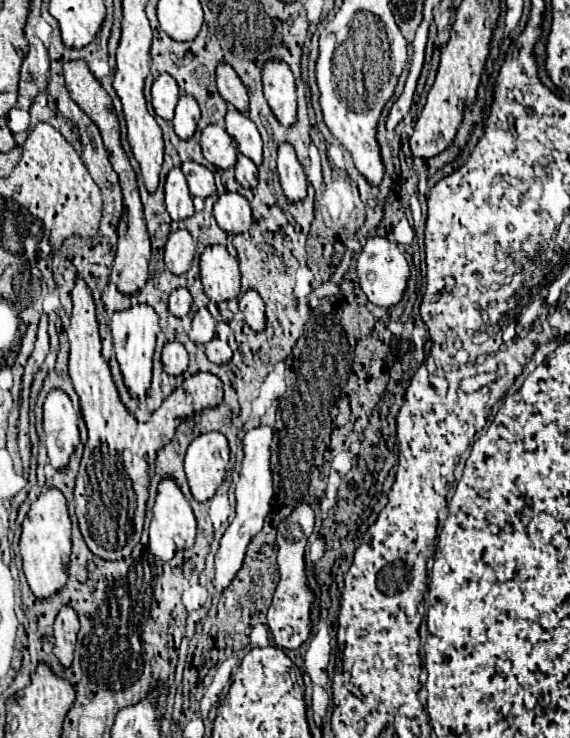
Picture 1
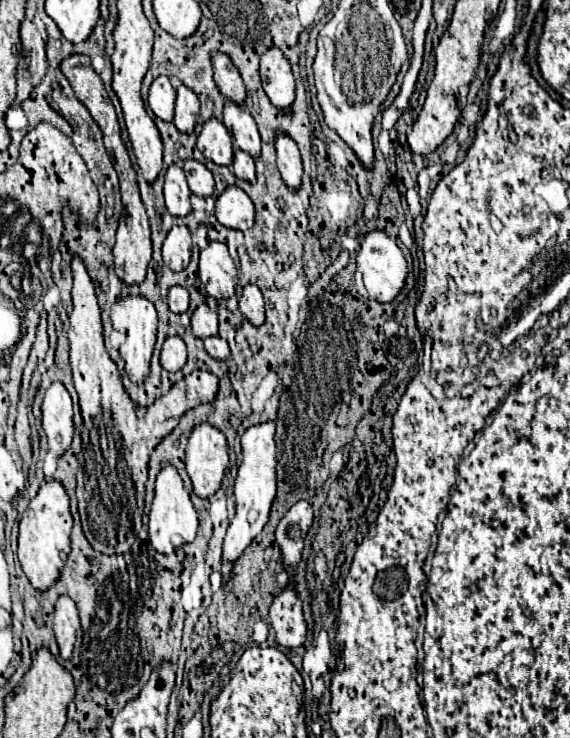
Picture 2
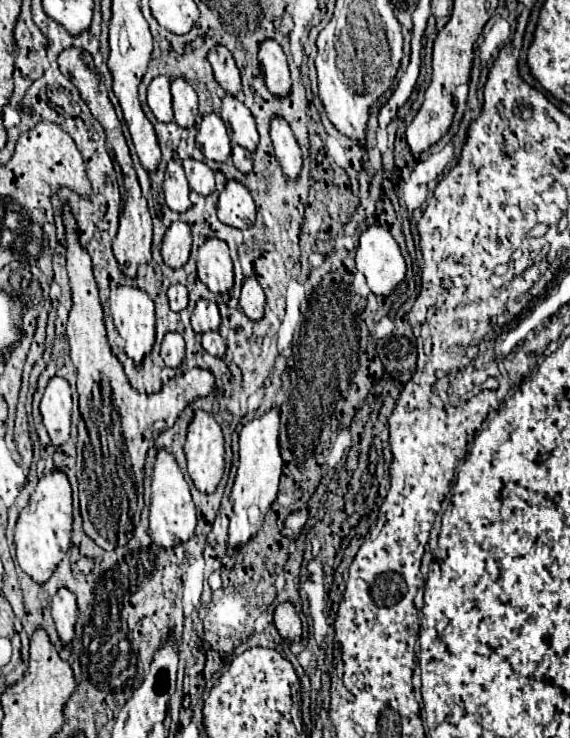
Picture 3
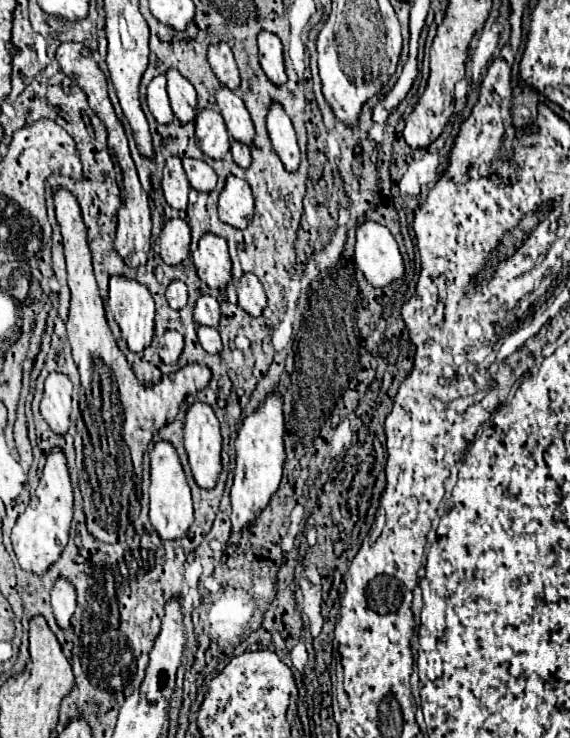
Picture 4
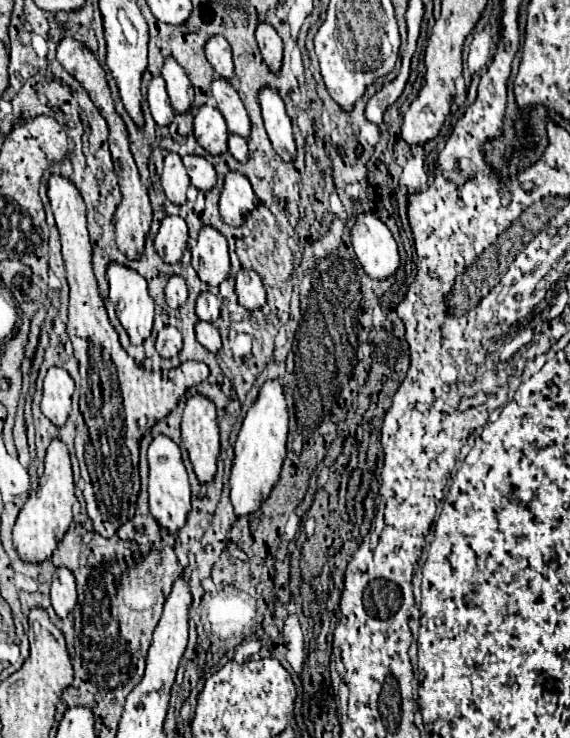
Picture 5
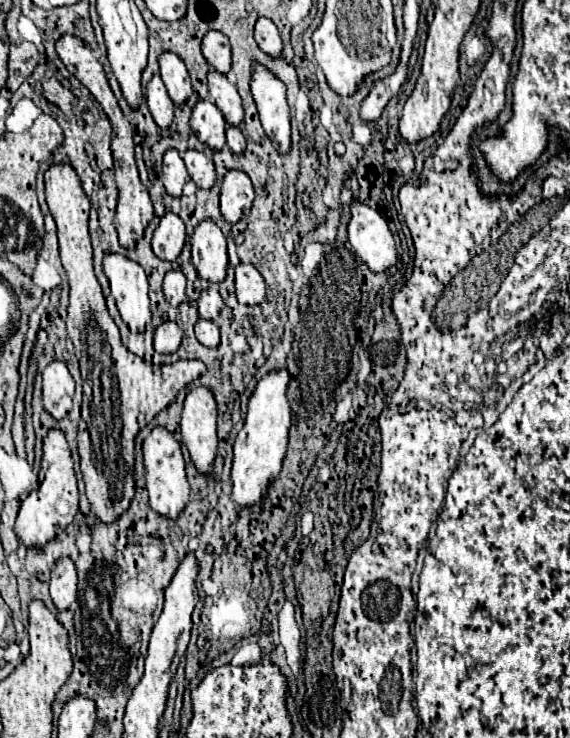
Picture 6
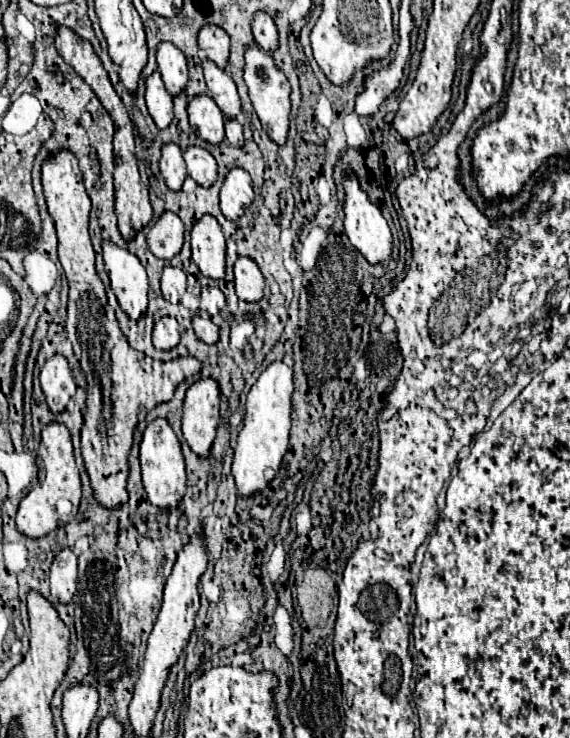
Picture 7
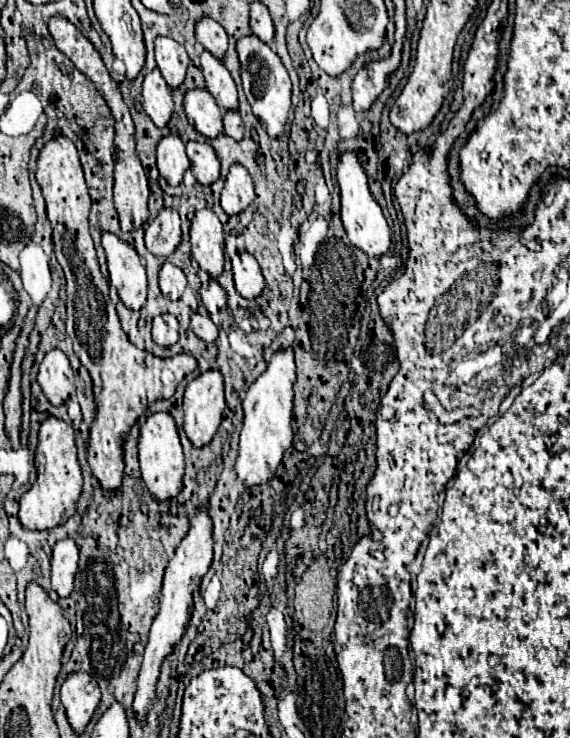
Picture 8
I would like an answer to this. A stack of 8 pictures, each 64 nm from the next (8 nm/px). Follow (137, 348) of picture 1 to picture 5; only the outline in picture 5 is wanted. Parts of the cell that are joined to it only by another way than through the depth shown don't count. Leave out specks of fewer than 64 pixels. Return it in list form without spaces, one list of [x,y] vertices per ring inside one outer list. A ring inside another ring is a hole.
[[[110,262],[106,278],[110,282],[110,300],[130,336],[130,342],[140,344],[150,336],[154,320],[154,302],[148,294],[144,276],[130,266]]]

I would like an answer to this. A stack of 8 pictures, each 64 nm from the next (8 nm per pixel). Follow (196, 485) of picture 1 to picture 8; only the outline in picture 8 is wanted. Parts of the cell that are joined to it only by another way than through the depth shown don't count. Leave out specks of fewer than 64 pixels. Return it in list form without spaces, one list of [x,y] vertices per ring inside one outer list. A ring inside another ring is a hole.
[[[202,372],[186,386],[184,432],[194,446],[200,448],[214,438],[224,408],[224,378],[220,372]]]

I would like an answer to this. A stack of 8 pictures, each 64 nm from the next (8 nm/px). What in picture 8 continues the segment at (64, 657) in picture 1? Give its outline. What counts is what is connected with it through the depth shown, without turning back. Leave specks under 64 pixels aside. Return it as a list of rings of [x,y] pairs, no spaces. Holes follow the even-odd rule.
[[[74,538],[58,540],[52,552],[52,590],[58,592],[58,596],[68,596],[74,588],[74,574],[78,570],[78,544]]]

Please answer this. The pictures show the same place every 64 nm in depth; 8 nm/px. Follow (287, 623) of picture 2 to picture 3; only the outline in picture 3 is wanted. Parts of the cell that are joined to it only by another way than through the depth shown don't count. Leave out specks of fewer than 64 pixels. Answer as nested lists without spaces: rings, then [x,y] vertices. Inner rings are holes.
[[[280,604],[274,612],[274,624],[280,632],[282,638],[286,640],[300,640],[300,634],[302,634],[302,624],[300,624],[300,618],[294,610],[292,604]]]

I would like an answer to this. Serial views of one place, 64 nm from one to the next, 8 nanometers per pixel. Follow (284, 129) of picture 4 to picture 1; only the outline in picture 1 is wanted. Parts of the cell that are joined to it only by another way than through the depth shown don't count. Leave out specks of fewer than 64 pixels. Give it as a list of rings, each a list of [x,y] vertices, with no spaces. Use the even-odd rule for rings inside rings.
[[[280,144],[278,148],[278,174],[282,190],[290,200],[302,200],[306,196],[306,176],[292,144]]]

